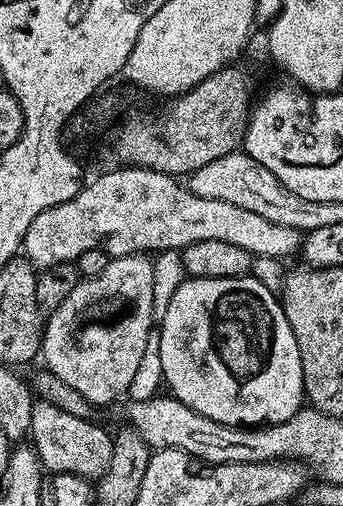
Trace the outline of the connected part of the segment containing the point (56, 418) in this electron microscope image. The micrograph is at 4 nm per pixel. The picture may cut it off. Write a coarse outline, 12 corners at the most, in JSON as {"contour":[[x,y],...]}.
{"contour":[[36,399],[29,440],[48,473],[98,481],[113,436]]}

